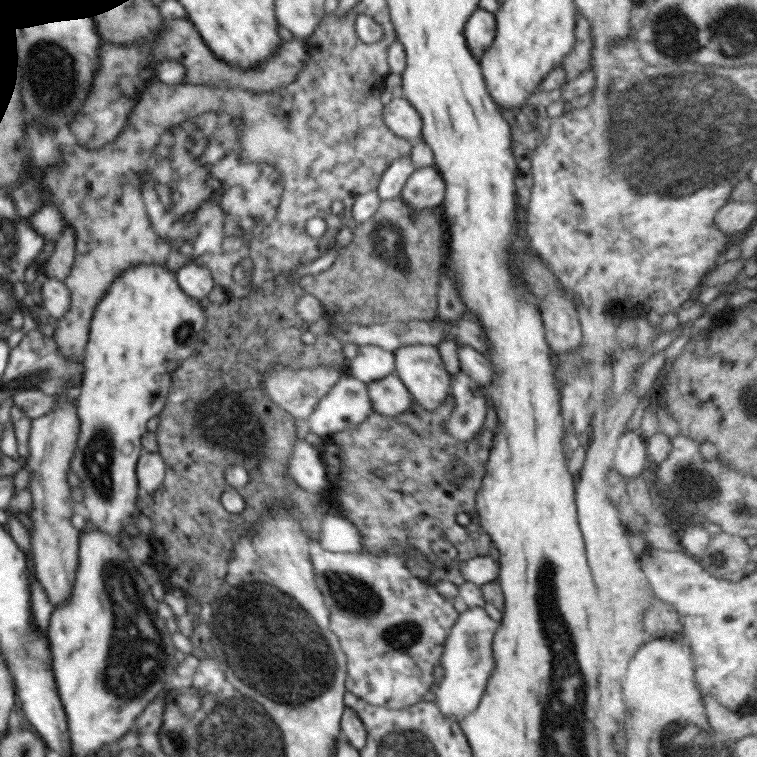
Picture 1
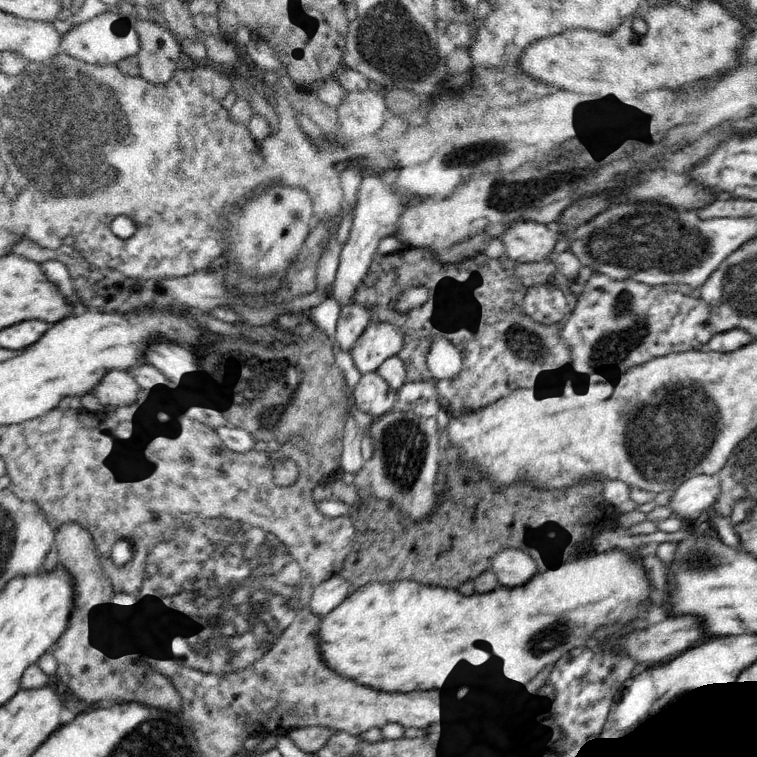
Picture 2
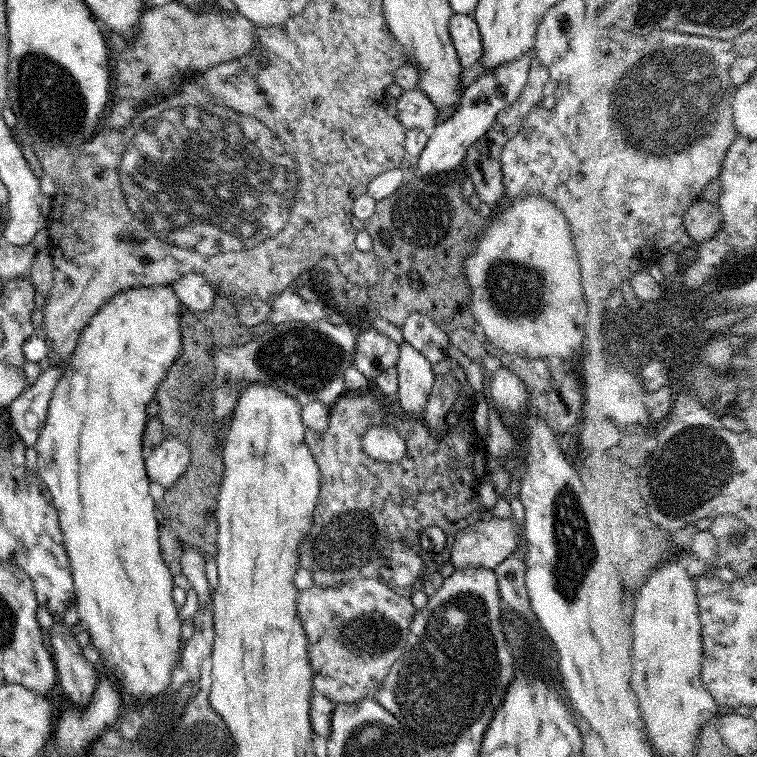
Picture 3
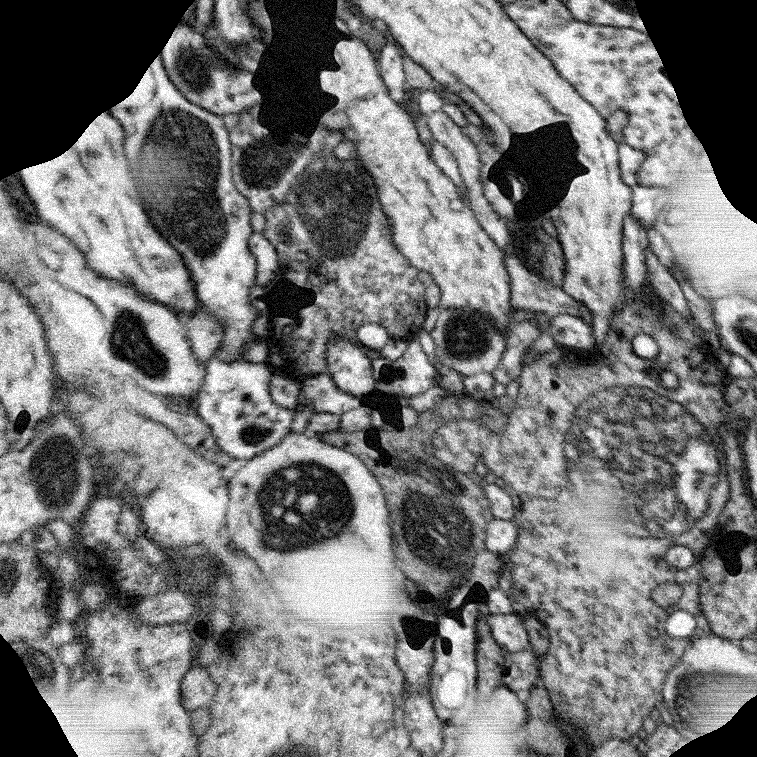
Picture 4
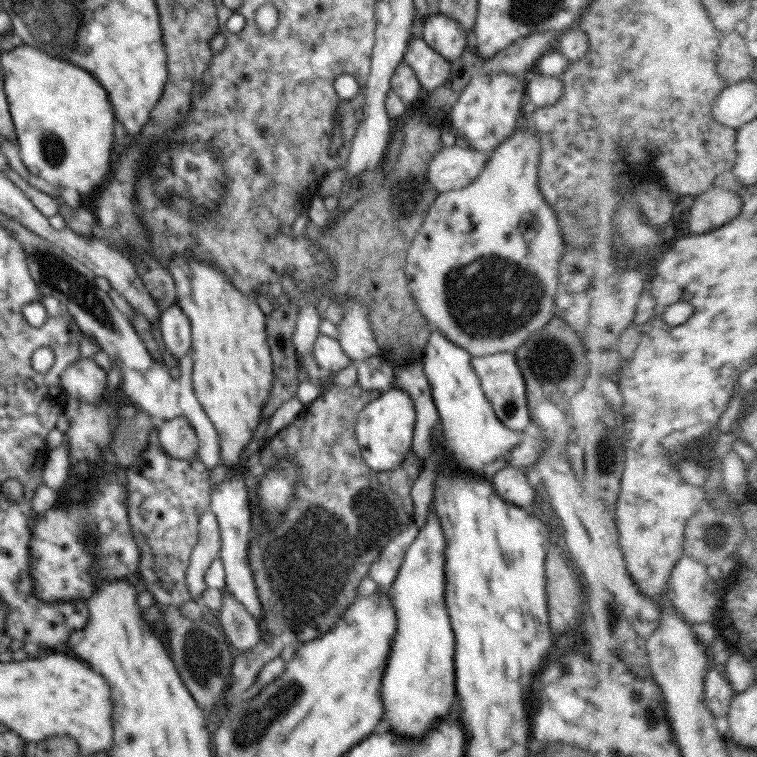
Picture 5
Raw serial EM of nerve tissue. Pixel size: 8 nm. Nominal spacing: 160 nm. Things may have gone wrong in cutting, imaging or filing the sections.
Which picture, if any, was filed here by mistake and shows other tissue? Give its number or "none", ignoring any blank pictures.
none

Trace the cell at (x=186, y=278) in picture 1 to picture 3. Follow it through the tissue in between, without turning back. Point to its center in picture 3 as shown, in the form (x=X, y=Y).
(x=197, y=296)

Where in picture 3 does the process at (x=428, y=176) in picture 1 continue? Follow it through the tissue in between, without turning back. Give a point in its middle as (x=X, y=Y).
(x=447, y=149)

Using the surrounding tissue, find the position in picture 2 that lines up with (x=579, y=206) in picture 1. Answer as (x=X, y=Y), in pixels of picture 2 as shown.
(x=174, y=211)

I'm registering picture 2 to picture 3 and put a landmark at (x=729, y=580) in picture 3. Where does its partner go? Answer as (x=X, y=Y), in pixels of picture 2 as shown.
(x=499, y=8)

